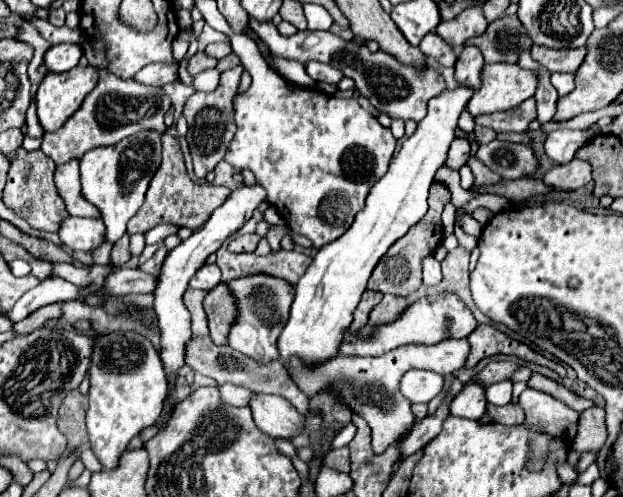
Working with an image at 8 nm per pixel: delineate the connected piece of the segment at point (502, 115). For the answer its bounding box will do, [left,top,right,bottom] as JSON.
[474,98,536,132]

